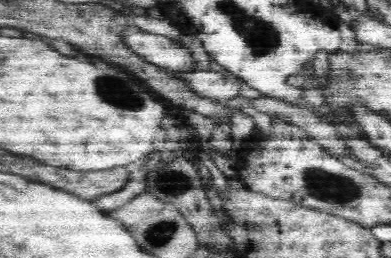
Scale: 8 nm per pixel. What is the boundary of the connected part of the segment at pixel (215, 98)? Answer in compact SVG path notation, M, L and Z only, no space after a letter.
M170 71L171 76L183 82L194 96L210 102L224 103L232 98L240 89L240 79L233 75L219 72Z

